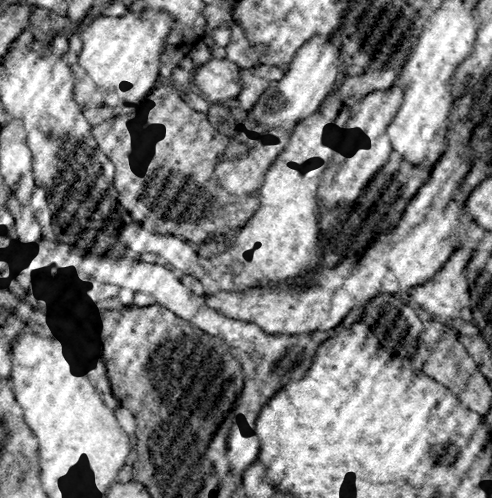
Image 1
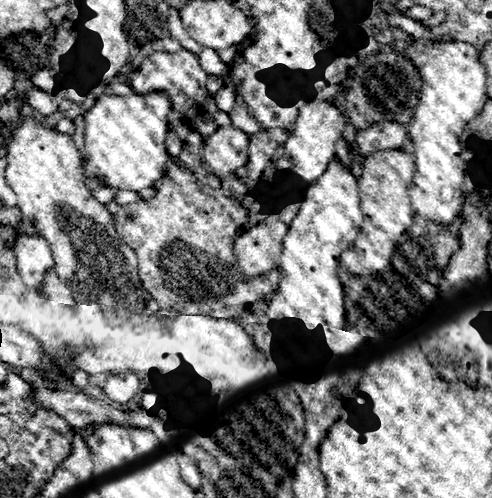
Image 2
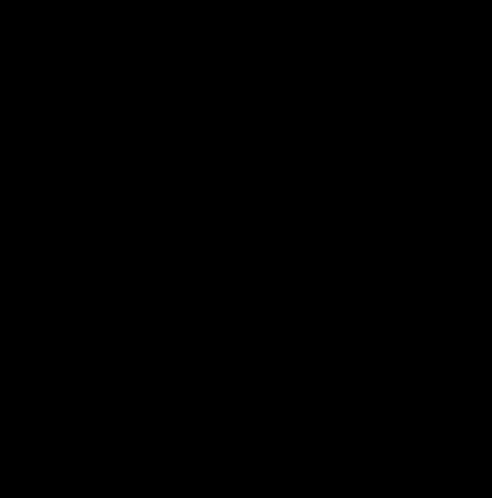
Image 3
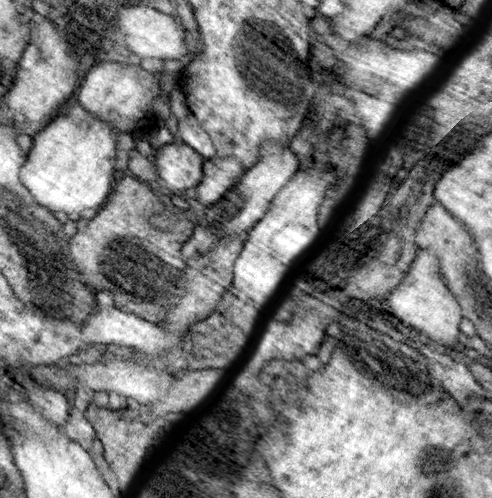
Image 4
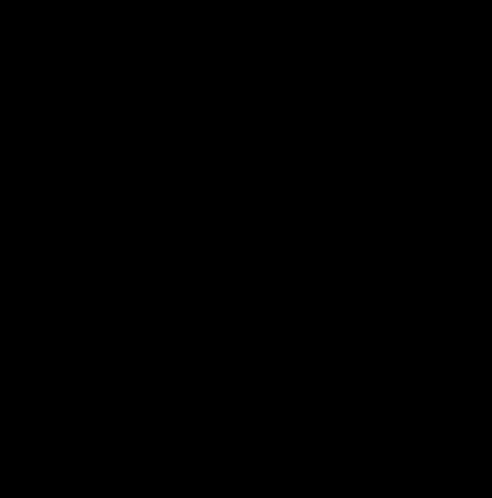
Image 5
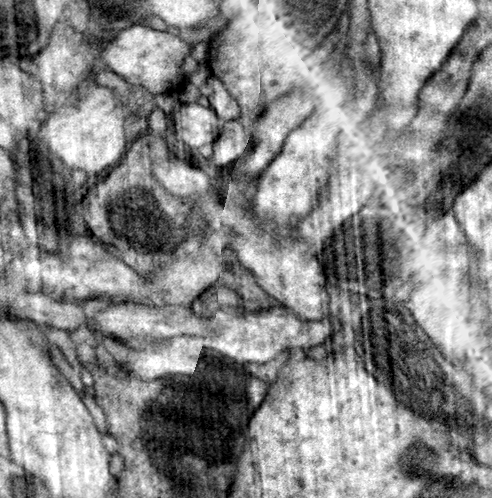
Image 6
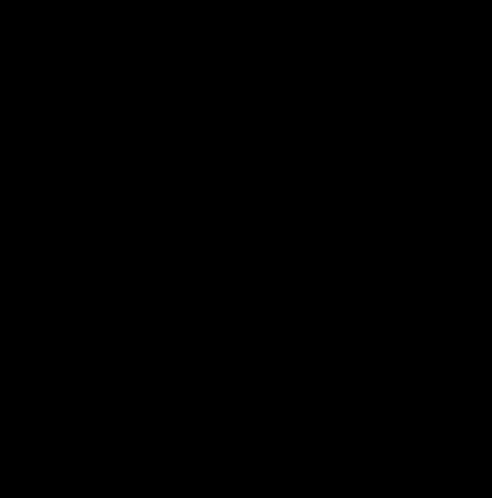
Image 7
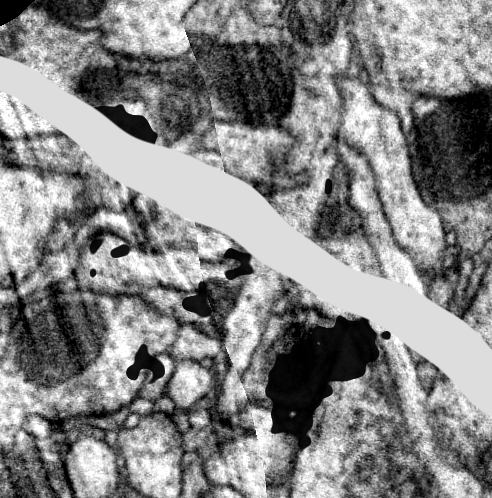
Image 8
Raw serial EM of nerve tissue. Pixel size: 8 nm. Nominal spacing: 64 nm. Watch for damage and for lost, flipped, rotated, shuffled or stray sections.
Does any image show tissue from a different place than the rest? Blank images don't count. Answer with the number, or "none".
none

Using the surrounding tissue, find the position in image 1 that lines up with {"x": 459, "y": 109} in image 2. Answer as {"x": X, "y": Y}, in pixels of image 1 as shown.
{"x": 449, "y": 53}

